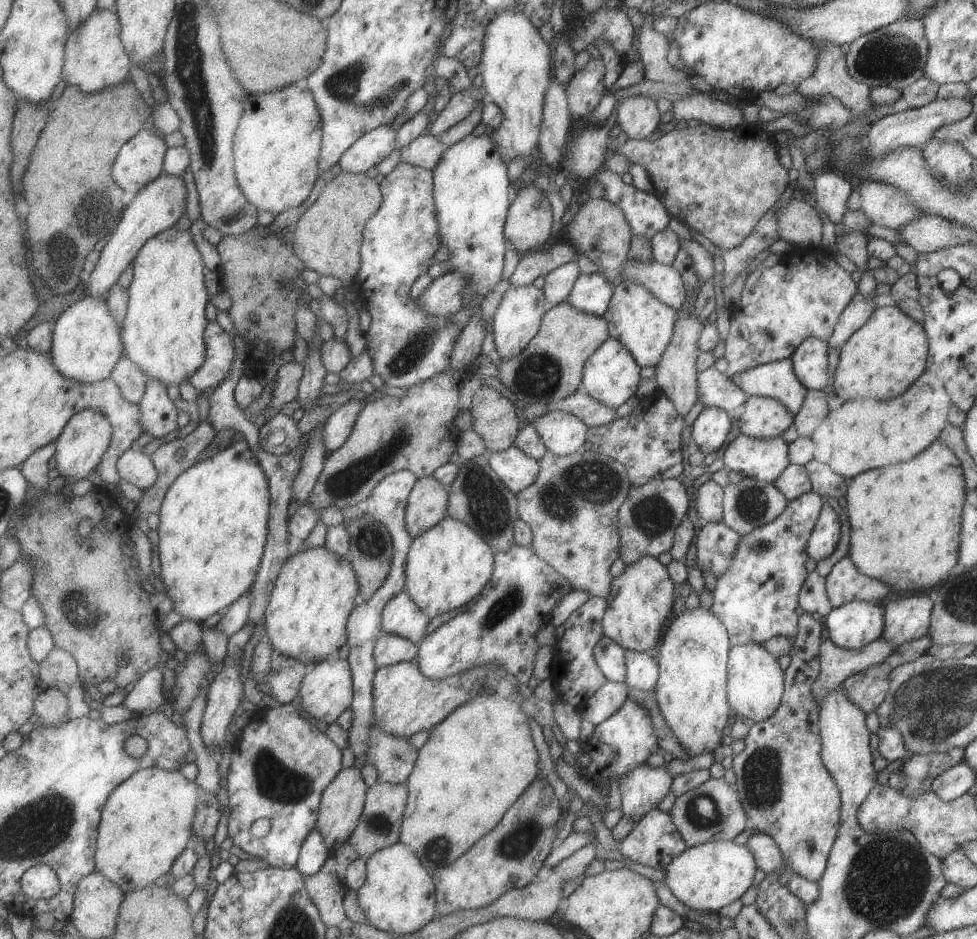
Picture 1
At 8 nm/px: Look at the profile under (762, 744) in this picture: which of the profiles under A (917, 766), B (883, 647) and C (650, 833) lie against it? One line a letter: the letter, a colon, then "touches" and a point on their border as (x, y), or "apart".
A: apart
B: touches (817, 673)
C: apart

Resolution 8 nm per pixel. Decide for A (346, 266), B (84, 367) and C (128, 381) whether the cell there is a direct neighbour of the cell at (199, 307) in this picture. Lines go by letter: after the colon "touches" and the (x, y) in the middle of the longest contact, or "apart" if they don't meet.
A: apart
B: touches (123, 343)
C: touches (138, 366)

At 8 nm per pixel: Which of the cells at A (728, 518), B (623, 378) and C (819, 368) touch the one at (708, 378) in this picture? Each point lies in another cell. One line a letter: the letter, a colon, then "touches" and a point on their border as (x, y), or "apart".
A: apart
B: apart
C: apart

